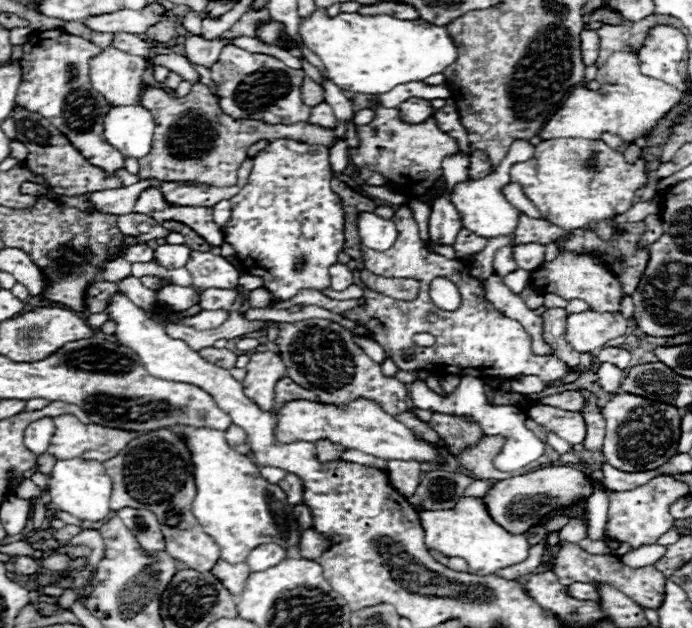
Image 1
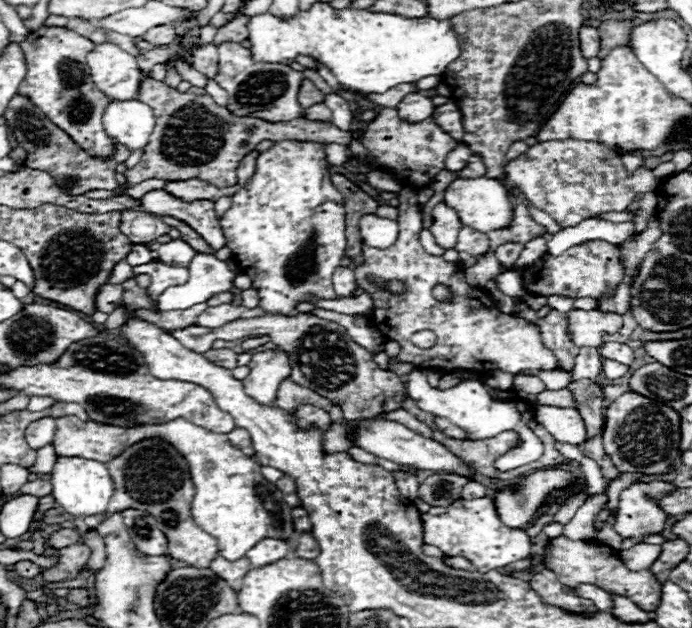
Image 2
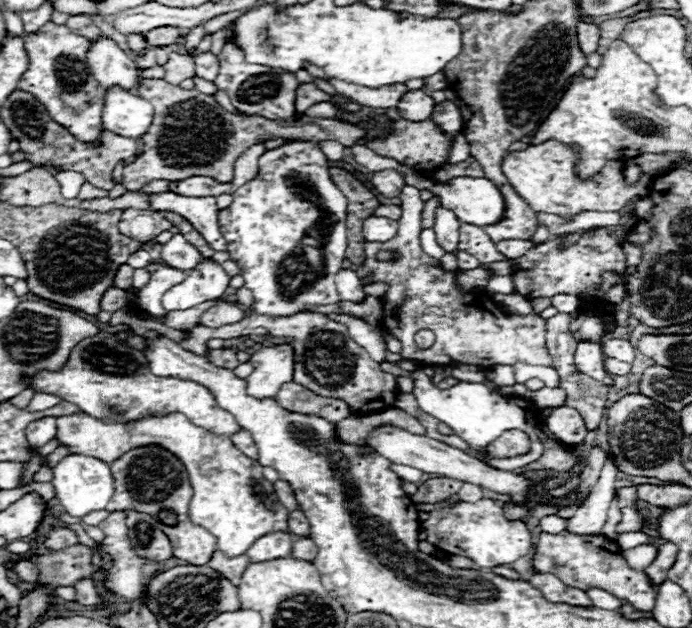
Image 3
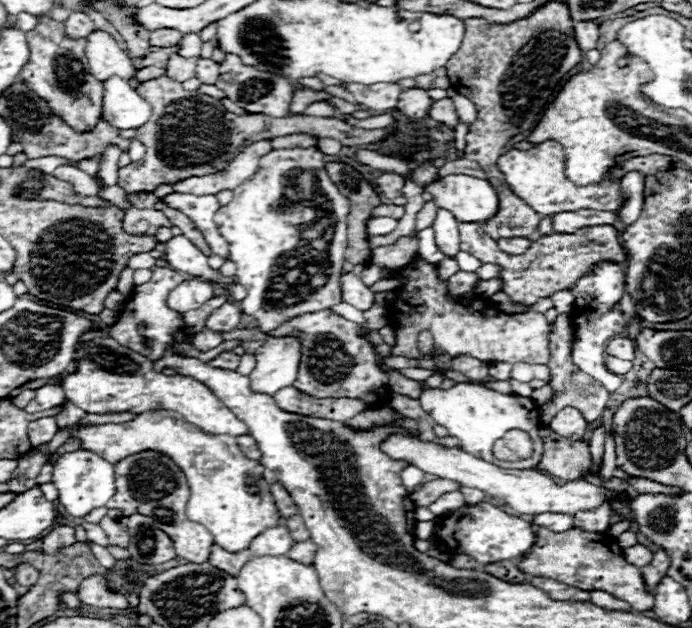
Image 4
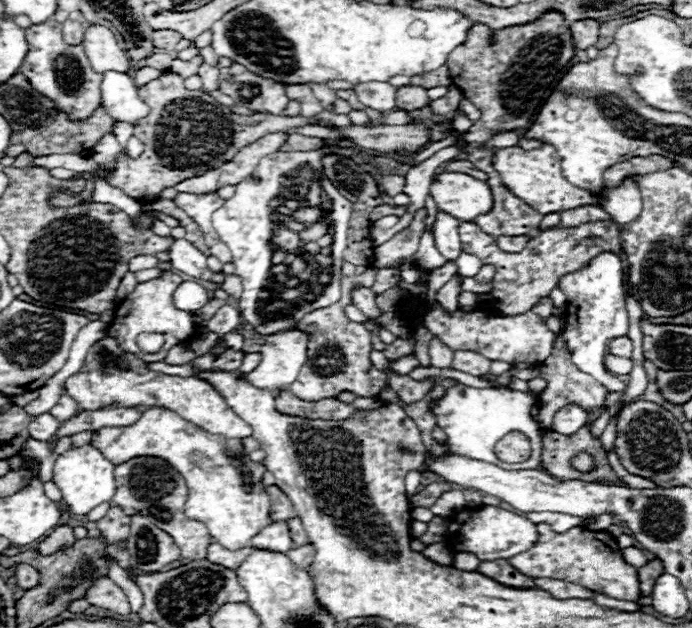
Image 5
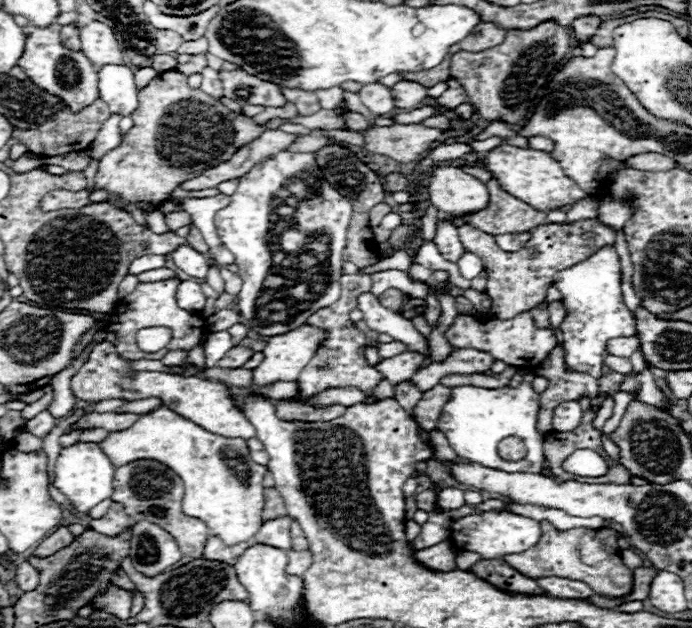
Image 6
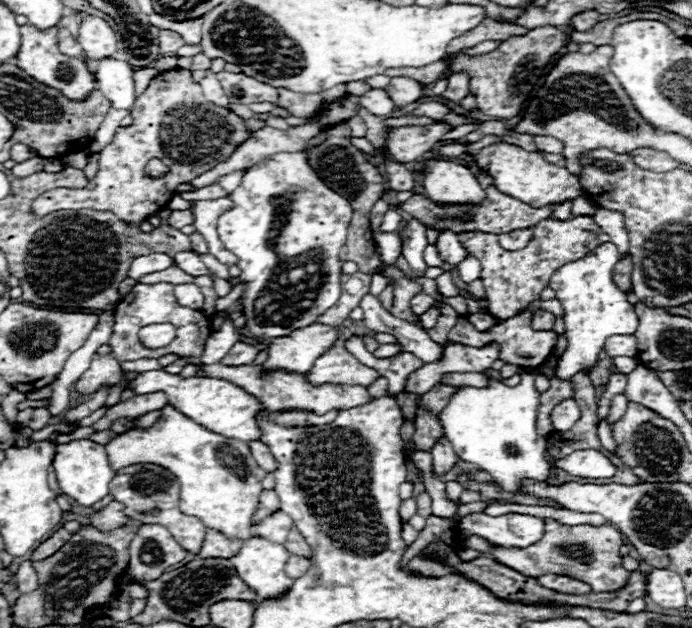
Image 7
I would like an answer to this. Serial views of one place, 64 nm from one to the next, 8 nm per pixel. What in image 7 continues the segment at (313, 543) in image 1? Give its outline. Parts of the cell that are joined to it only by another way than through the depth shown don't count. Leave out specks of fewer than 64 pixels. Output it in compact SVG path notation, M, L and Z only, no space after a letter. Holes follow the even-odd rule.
M290 556L286 562L286 574L290 578L300 578L310 568L310 560L304 556Z

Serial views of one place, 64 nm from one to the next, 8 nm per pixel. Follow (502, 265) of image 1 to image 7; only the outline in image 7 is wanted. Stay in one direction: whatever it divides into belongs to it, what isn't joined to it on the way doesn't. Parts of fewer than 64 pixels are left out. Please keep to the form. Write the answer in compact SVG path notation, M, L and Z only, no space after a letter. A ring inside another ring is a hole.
M520 230L520 232L506 232L498 236L498 242L504 250L522 250L532 240L532 230Z

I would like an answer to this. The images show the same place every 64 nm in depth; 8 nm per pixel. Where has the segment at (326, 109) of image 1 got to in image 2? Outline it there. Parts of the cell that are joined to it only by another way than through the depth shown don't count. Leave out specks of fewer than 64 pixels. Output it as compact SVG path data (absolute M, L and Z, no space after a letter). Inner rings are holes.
M320 102L320 104L314 104L314 106L310 106L310 108L306 110L306 118L308 118L308 120L330 122L330 120L332 120L332 110L330 110L324 102Z

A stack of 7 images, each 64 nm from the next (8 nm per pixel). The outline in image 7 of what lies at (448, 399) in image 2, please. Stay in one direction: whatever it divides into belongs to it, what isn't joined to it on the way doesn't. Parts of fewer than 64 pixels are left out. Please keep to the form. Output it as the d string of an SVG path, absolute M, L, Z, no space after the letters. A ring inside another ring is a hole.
M524 372L521 382L515 387L506 386L494 376L490 376L490 386L483 388L460 387L450 398L448 406L440 412L440 426L444 428L446 438L450 440L458 458L476 464L478 468L490 472L498 478L508 492L516 492L520 478L548 480L552 468L562 468L572 476L580 478L610 478L616 472L616 466L596 450L572 452L570 456L552 462L546 456L546 438L536 434L536 414L540 404L540 394L534 388L534 374ZM506 444L518 446L518 456L504 452Z

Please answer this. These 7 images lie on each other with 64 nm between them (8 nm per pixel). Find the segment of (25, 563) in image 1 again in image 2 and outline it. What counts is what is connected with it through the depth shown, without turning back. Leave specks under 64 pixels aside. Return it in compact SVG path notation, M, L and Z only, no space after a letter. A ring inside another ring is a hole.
M20 560L20 562L16 562L16 564L14 564L14 570L16 570L16 574L22 576L22 578L34 578L36 574L42 572L42 570L40 570L34 562L30 562L30 560Z

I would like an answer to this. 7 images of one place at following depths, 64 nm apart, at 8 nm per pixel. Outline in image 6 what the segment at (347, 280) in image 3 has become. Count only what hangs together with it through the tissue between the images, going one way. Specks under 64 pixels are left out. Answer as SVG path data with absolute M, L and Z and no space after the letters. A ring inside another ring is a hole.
M362 292L358 296L358 308L364 312L364 322L368 324L368 328L390 334L394 340L404 342L412 352L420 352L420 354L428 352L428 344L420 336L420 332L412 326L412 320L380 306L374 294Z

